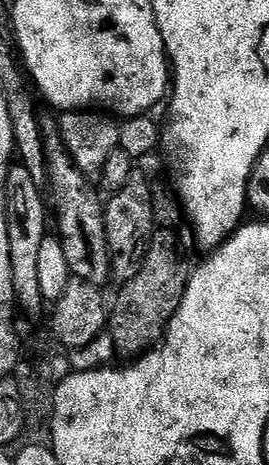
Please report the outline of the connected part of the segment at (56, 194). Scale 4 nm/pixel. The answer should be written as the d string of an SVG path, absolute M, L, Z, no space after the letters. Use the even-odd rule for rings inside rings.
M41 120L40 130L44 133L44 154L48 164L48 177L52 181L52 197L56 200L56 225L58 236L62 243L62 251L66 251L66 263L70 263L73 278L81 281L88 281L91 285L104 287L108 280L113 280L112 256L108 250L108 236L106 235L106 223L104 222L105 202L100 201L96 194L96 189L90 178L74 163L74 159L69 155L67 147L64 146L64 140L60 134L59 124L55 120Z

